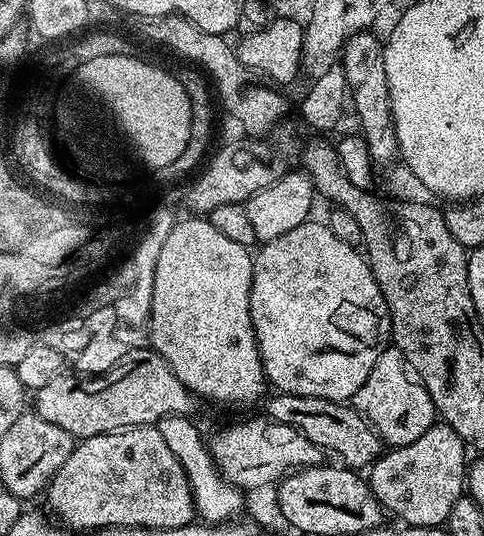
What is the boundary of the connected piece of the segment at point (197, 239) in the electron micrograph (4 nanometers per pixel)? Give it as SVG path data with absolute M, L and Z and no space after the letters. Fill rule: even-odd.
M191 218L195 220L182 220L176 223L171 229L170 235L167 236L161 248L161 254L157 258L157 274L153 280L153 302L151 303L151 323L149 325L149 344L150 347L181 378L181 382L197 397L200 401L212 400L215 404L251 404L254 400L262 401L264 399L263 391L268 391L269 385L267 375L263 372L263 359L259 357L259 347L257 338L253 330L250 310L251 283L253 282L253 256L245 246L237 246L237 242L225 238L225 234L213 227L210 219Z

